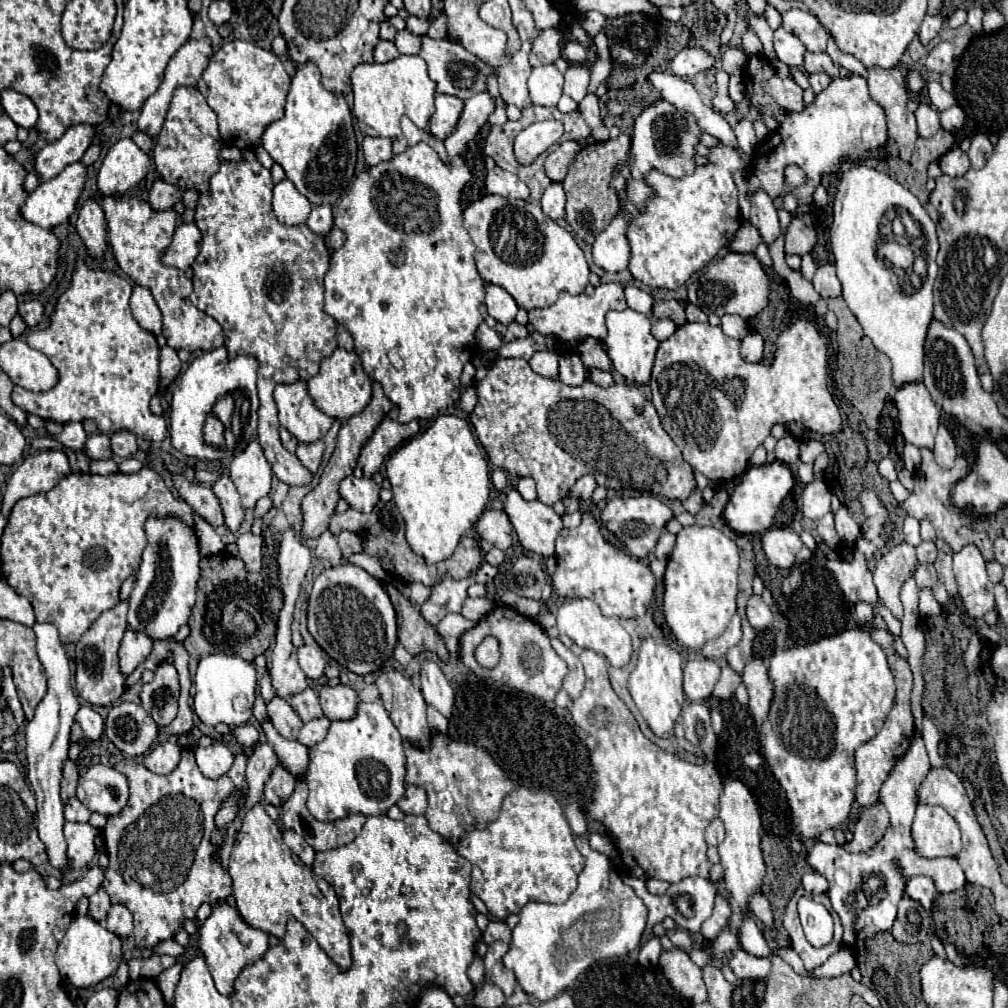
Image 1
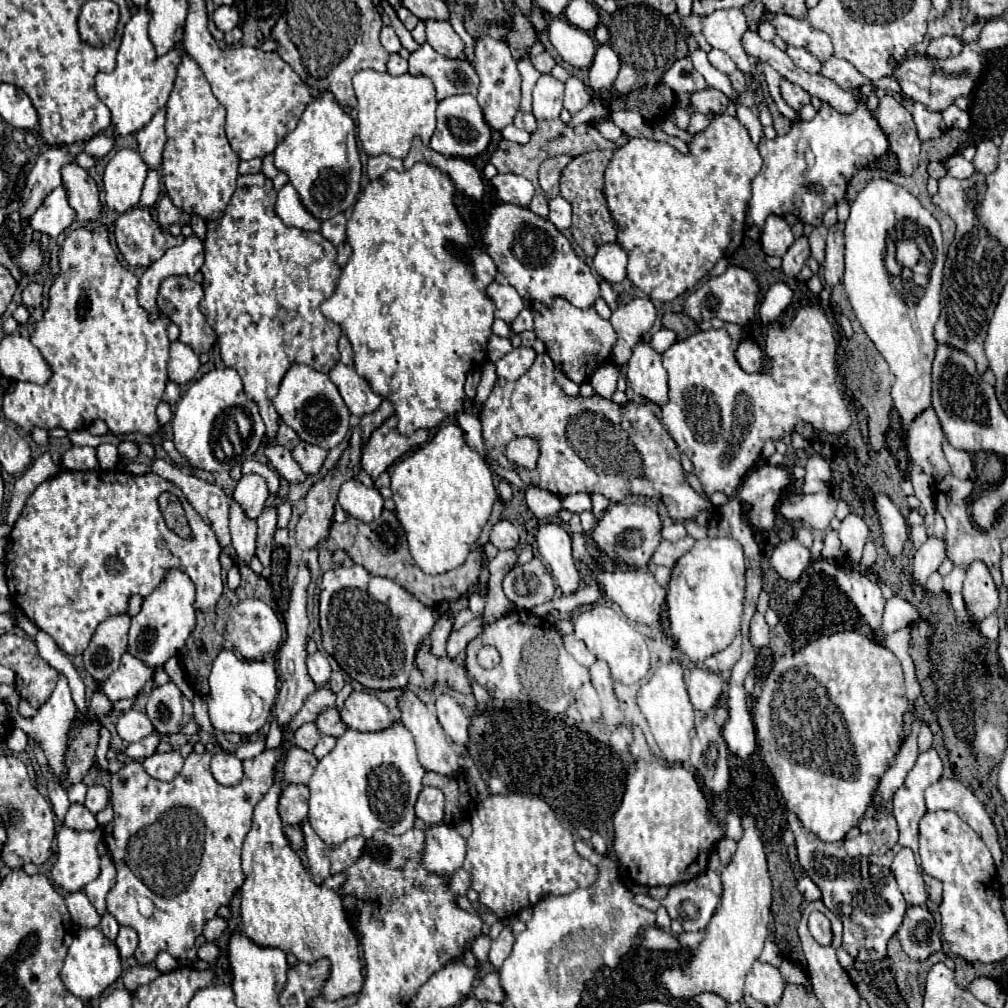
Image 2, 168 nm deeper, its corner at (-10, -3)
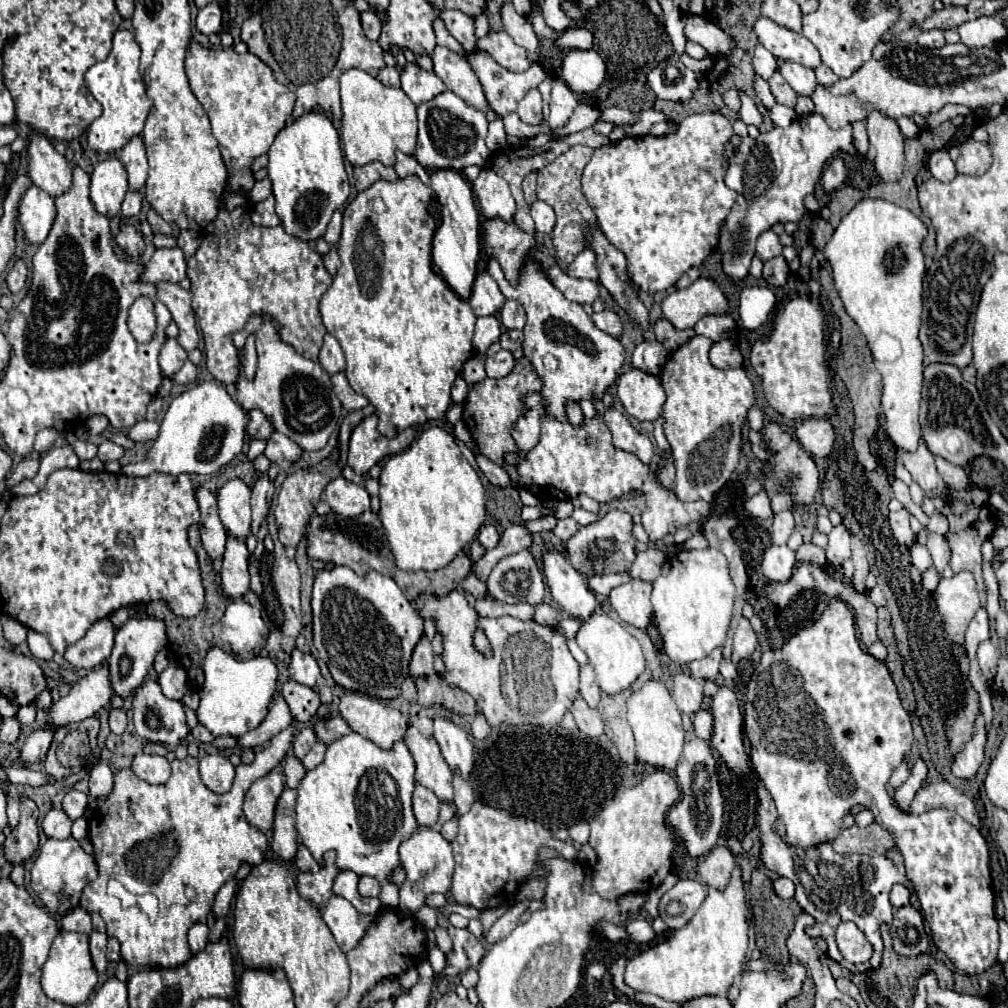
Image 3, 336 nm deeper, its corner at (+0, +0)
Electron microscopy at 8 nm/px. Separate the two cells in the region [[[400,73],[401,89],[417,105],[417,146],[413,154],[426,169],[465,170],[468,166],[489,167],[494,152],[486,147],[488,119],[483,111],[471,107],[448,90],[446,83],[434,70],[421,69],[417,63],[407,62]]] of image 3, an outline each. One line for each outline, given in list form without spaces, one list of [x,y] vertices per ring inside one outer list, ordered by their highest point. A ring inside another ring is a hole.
[[[407,62],[400,73],[401,89],[414,105],[422,105],[436,95],[448,90],[446,83],[434,74],[434,70],[421,69],[417,63]]]
[[[447,90],[418,105],[417,119],[417,146],[413,155],[423,167],[461,172],[472,165],[489,167],[494,152],[486,147],[489,121],[483,111],[471,107],[453,91]]]

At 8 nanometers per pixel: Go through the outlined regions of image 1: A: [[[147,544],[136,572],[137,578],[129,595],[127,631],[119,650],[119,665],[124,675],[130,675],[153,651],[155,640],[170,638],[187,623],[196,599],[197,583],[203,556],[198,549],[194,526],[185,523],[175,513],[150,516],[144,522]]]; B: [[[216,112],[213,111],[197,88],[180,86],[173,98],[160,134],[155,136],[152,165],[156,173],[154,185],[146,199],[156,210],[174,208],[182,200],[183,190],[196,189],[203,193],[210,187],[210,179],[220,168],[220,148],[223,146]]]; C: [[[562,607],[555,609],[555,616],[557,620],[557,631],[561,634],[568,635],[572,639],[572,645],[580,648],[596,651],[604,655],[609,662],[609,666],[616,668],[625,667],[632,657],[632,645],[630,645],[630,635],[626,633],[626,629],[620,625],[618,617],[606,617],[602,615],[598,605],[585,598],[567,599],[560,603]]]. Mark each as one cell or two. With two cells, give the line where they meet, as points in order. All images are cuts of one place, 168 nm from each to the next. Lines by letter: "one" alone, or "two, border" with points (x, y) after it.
A: two, border (127, 628), (133, 627), (136, 630), (144, 631), (155, 639)
B: two, border (156, 176), (175, 184), (182, 190)
C: one

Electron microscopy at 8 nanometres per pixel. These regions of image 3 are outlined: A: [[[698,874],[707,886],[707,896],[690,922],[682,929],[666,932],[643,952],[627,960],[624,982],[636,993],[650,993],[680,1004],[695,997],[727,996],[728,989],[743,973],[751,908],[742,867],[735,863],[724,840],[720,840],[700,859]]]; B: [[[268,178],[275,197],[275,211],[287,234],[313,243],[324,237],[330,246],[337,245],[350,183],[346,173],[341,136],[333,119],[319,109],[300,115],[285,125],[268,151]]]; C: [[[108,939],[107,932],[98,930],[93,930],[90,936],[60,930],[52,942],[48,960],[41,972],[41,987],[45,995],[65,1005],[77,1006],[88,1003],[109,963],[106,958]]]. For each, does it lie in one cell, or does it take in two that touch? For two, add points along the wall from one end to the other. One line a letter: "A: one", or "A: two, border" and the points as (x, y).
A: two, border (735, 863), (729, 880), (721, 889), (710, 885), (707, 886)
B: two, border (341, 209), (337, 209), (331, 215), (325, 226), (323, 236)
C: two, border (89, 936), (89, 953), (93, 967), (100, 976)

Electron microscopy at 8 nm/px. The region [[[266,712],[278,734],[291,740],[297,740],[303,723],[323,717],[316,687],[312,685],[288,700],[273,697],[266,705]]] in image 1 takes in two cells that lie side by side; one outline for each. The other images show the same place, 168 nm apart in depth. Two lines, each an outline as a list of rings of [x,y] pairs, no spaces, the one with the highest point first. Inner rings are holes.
[[[312,685],[292,695],[287,701],[290,707],[298,713],[303,723],[323,717],[316,687]]]
[[[275,696],[266,705],[268,720],[272,722],[279,735],[285,739],[297,740],[299,731],[303,725],[300,716],[292,707],[287,699]]]

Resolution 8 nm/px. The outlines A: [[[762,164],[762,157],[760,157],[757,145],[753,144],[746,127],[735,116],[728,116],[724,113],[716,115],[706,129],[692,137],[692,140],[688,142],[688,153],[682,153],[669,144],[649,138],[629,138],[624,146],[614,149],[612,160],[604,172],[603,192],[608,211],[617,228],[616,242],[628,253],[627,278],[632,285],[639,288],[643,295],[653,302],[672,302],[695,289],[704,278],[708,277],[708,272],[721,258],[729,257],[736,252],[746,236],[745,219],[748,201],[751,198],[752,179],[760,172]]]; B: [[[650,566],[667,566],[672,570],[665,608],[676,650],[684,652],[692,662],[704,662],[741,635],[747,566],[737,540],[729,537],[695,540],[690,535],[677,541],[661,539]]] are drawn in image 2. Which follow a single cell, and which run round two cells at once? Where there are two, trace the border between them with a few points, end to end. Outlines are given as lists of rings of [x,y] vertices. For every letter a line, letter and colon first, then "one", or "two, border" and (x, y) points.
A: one
B: two, border (696, 540), (693, 546), (675, 562), (672, 568)

